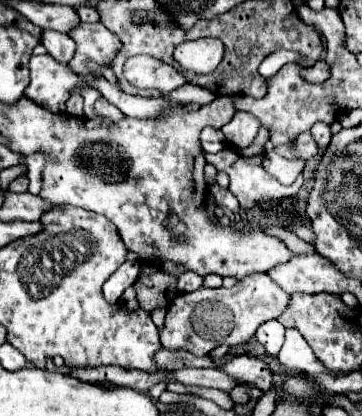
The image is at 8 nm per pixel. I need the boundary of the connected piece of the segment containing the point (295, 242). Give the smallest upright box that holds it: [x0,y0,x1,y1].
[264,226,317,254]

